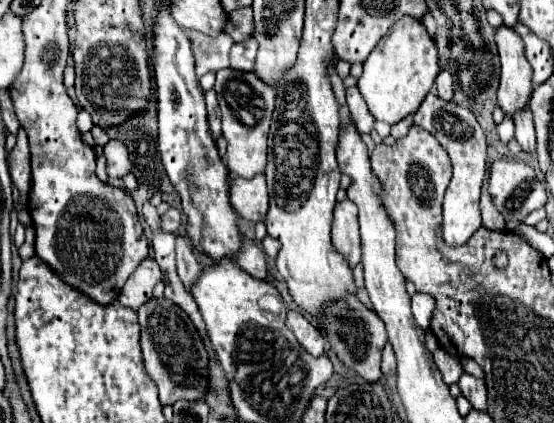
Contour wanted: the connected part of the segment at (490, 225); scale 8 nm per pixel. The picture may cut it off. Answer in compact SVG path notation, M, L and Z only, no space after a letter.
M488 170L484 176L484 186L482 186L482 200L480 200L480 208L482 208L482 224L484 228L494 231L505 231L506 223L503 216L494 208L490 194L488 194Z

